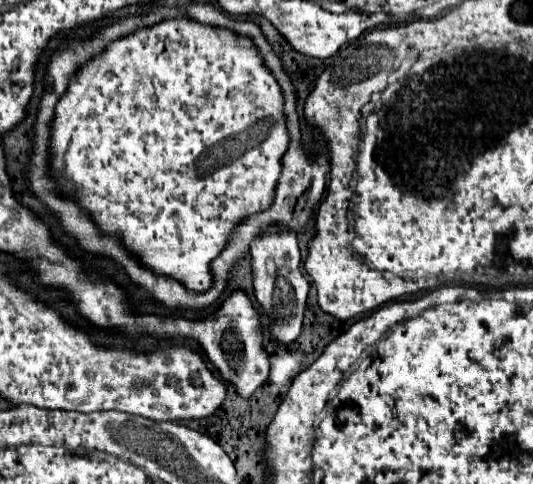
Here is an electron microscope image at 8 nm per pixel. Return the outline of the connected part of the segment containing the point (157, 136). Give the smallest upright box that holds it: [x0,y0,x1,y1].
[49,16,289,292]

